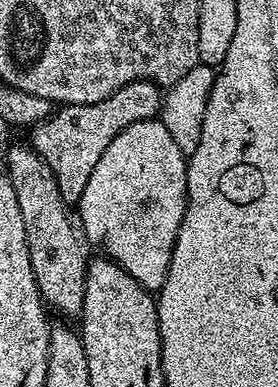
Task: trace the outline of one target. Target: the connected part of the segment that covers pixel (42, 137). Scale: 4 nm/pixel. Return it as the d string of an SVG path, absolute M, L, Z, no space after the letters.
M132 81L107 95L107 99L99 99L99 103L54 108L49 116L32 126L28 144L51 167L66 206L73 207L80 202L87 179L91 179L91 171L95 171L95 163L103 159L103 151L111 147L111 139L115 139L119 131L136 121L152 121L160 114L162 96L162 86L155 82Z

